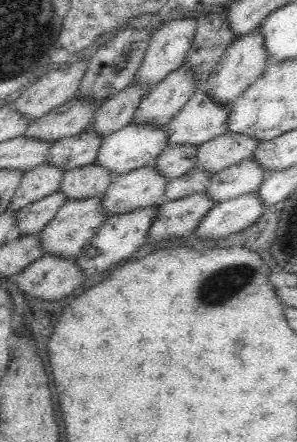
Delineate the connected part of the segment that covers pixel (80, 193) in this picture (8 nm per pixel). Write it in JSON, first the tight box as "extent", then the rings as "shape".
{"extent":[57,164,114,200],"shape":[[[91,164],[81,169],[64,172],[59,183],[57,193],[61,193],[67,200],[78,200],[101,197],[108,189],[114,175],[104,168]]]}

